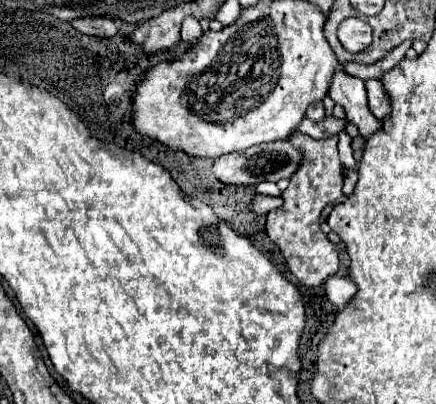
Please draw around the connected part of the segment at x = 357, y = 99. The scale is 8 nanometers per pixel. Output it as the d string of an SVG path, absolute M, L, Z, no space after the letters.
M336 71L328 95L334 99L334 103L346 109L346 119L358 127L362 137L368 139L382 129L380 119L376 119L368 109L364 81L350 77L344 71Z

